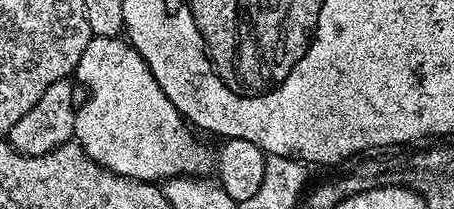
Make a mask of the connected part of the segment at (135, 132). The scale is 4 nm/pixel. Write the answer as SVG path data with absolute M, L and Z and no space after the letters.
M93 37L86 43L86 51L82 51L82 59L78 63L80 68L80 77L84 81L89 81L92 87L92 98L90 99L88 109L84 109L84 113L80 113L80 136L76 141L88 152L90 159L94 159L104 169L108 169L116 177L126 177L134 181L151 181L153 183L163 183L174 177L182 177L185 175L208 175L212 169L212 153L200 141L192 138L193 130L189 128L180 112L174 107L174 103L170 103L170 99L166 99L166 91L162 91L162 87L158 87L158 81L154 79L154 75L150 71L147 63L142 59L142 55L138 55L138 51L133 45L128 44L127 40L120 37Z

